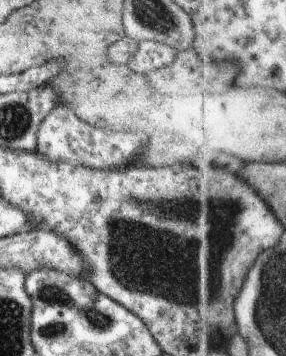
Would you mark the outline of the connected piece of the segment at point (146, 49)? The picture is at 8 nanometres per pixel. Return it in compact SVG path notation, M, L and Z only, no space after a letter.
M139 41L134 55L126 62L133 72L147 74L169 66L176 52L163 42Z

